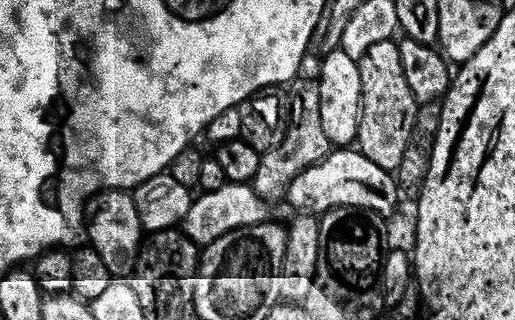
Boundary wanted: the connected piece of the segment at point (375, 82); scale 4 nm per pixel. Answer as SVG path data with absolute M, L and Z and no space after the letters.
M387 39L382 45L373 45L366 57L359 59L362 73L364 104L360 114L360 137L358 149L378 169L399 172L402 157L410 145L414 133L416 108L418 106L414 93L410 93L410 84L406 81L406 69L402 69L402 53L399 42Z

